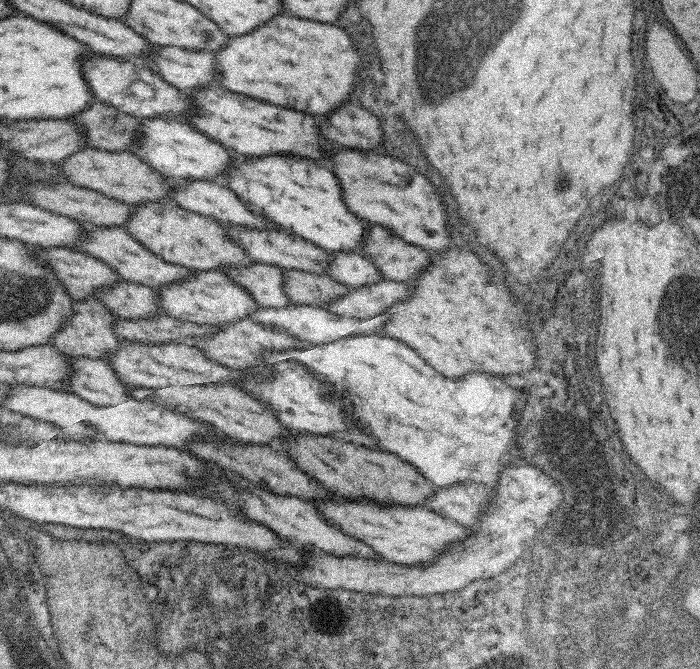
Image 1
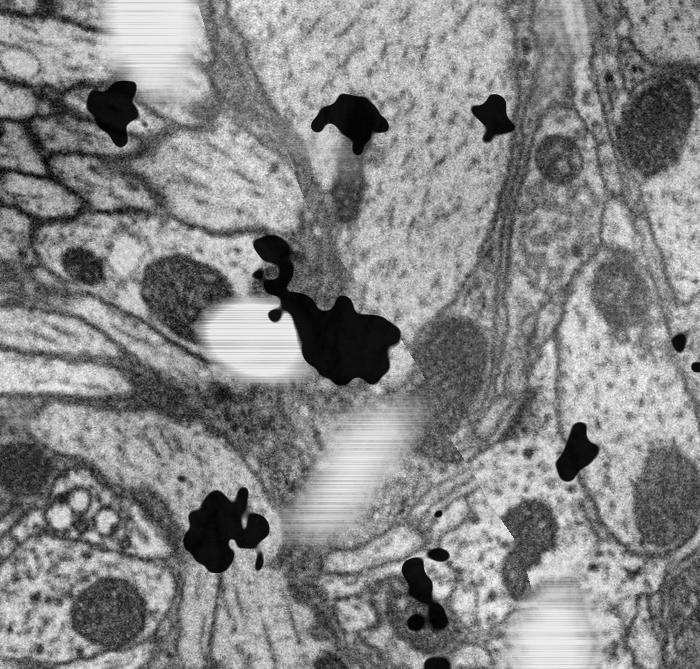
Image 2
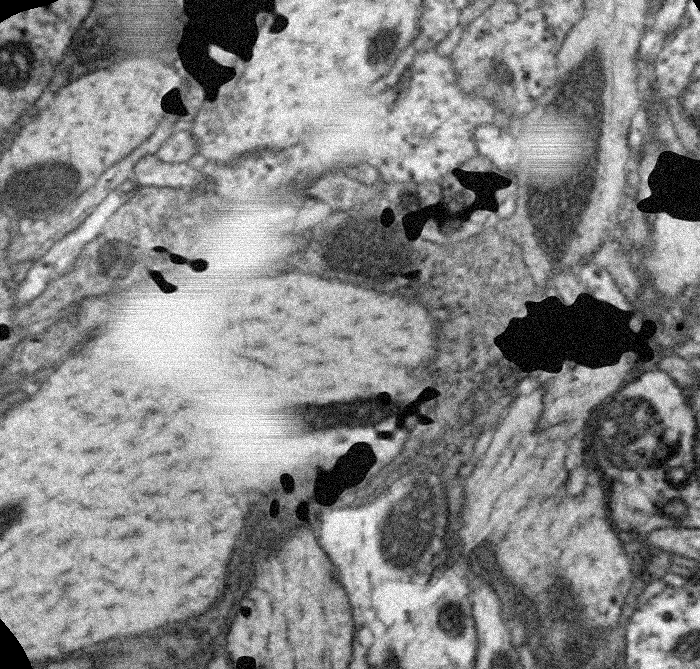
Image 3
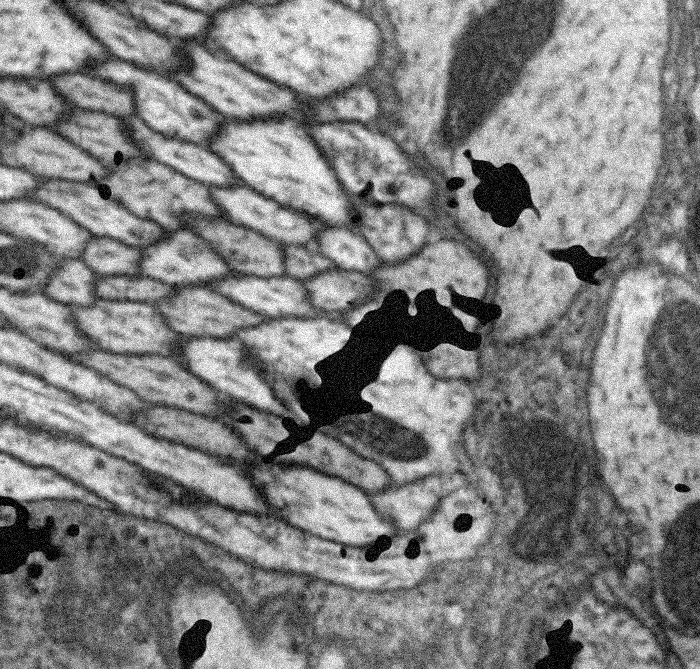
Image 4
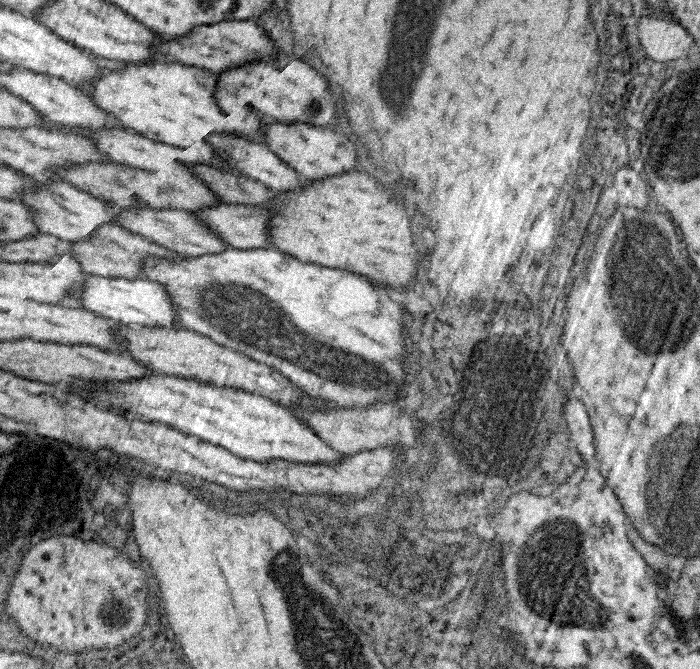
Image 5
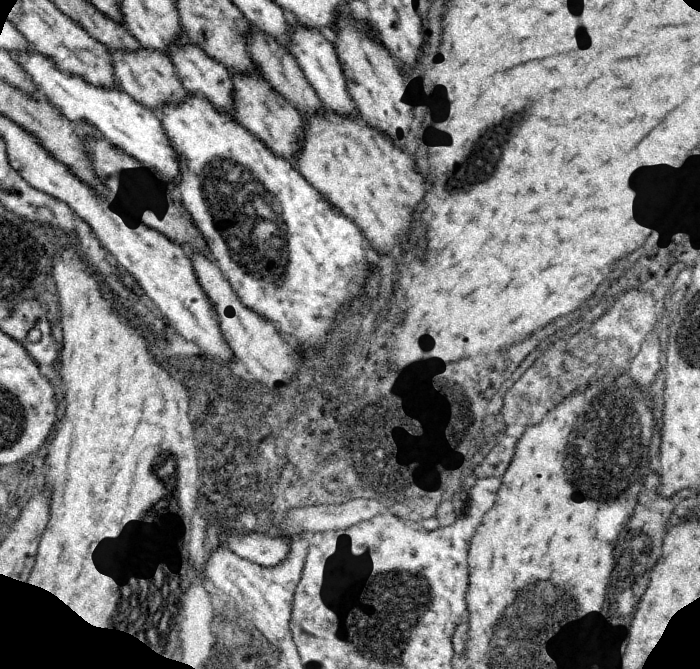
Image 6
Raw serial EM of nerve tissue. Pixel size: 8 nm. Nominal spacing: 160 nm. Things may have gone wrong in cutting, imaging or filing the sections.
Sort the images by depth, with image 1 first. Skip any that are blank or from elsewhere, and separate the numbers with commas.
1, 4, 5, 6, 2, 3

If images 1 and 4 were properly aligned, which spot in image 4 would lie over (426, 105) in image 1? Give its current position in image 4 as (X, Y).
(465, 111)

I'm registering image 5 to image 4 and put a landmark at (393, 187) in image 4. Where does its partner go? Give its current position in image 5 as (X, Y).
(345, 126)

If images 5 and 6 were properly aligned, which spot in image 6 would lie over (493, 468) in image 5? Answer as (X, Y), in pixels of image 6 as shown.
(385, 501)

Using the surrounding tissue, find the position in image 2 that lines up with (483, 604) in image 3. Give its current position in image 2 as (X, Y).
(77, 293)

